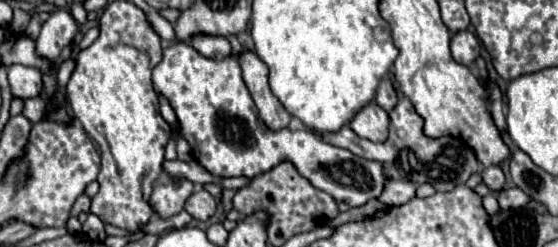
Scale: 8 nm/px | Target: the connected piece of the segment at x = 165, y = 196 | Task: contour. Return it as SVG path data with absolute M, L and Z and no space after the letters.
M161 178L161 182L155 182L153 186L153 194L149 202L159 218L171 218L183 210L187 198L193 192L195 192L195 184L191 184L189 180Z

